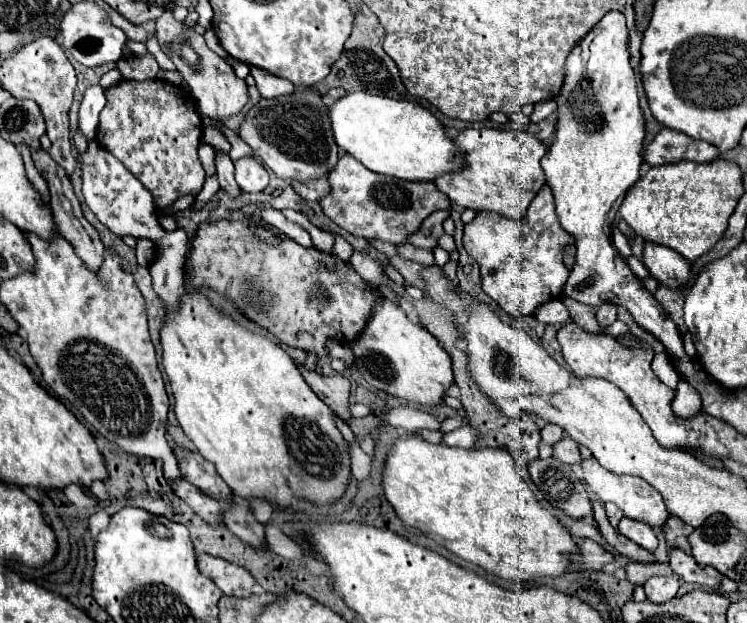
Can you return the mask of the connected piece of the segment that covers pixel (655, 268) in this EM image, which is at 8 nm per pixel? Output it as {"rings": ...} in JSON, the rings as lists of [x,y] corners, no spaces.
{"rings":[[[644,243],[644,265],[652,273],[654,279],[658,279],[668,289],[680,289],[684,281],[690,277],[690,263],[682,259],[674,249],[656,245],[656,243]]]}

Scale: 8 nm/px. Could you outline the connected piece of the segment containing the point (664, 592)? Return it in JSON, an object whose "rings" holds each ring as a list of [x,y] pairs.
{"rings":[[[650,577],[644,583],[644,589],[652,603],[664,603],[676,595],[678,581],[674,577]]]}

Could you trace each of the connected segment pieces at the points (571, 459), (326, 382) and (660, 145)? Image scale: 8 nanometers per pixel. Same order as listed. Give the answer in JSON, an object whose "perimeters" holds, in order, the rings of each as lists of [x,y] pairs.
{"perimeters":[[[[564,437],[564,439],[560,439],[560,441],[554,445],[554,455],[556,455],[560,461],[568,463],[568,465],[574,465],[574,463],[580,463],[580,461],[582,461],[582,459],[580,459],[580,449],[578,449],[578,445],[576,445],[570,437]]],[[[300,367],[300,373],[302,377],[308,381],[308,385],[312,387],[312,391],[344,421],[348,423],[352,419],[350,415],[350,403],[348,403],[348,397],[350,395],[350,381],[342,375],[334,375],[334,377],[326,377],[324,375],[318,375],[318,373],[312,373],[304,367]]],[[[660,129],[660,133],[644,147],[642,159],[646,165],[656,167],[666,163],[678,163],[682,159],[708,163],[718,155],[720,153],[704,141],[696,141],[692,137],[686,137],[684,133],[674,133],[672,129]]]]}

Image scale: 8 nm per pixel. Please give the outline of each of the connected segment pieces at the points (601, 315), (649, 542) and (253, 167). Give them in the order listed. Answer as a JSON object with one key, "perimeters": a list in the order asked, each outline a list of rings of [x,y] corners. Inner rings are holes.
{"perimeters":[[[[602,305],[602,307],[598,309],[596,317],[598,317],[598,325],[600,325],[600,327],[612,325],[612,323],[616,321],[616,307],[614,307],[614,305]]],[[[622,517],[620,525],[618,525],[618,531],[624,537],[628,537],[630,541],[638,543],[640,547],[644,547],[646,551],[654,551],[658,547],[658,533],[648,523],[634,521],[630,517]]],[[[248,155],[248,157],[242,157],[240,161],[234,163],[236,171],[234,171],[234,179],[236,183],[240,185],[242,191],[246,193],[258,193],[258,191],[264,191],[266,185],[268,185],[268,171],[264,169],[264,165]]]]}

